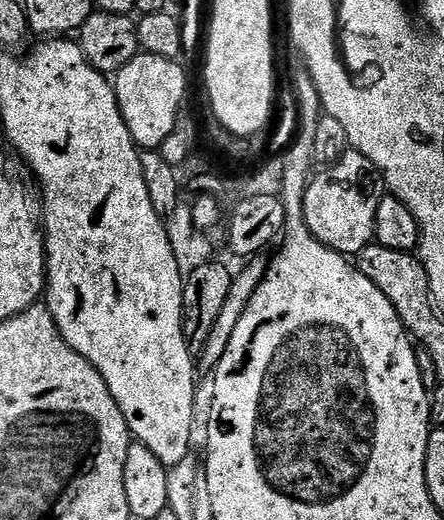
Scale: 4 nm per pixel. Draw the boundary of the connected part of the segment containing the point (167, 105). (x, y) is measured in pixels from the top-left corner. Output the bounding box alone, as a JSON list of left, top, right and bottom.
[115,53,185,149]

